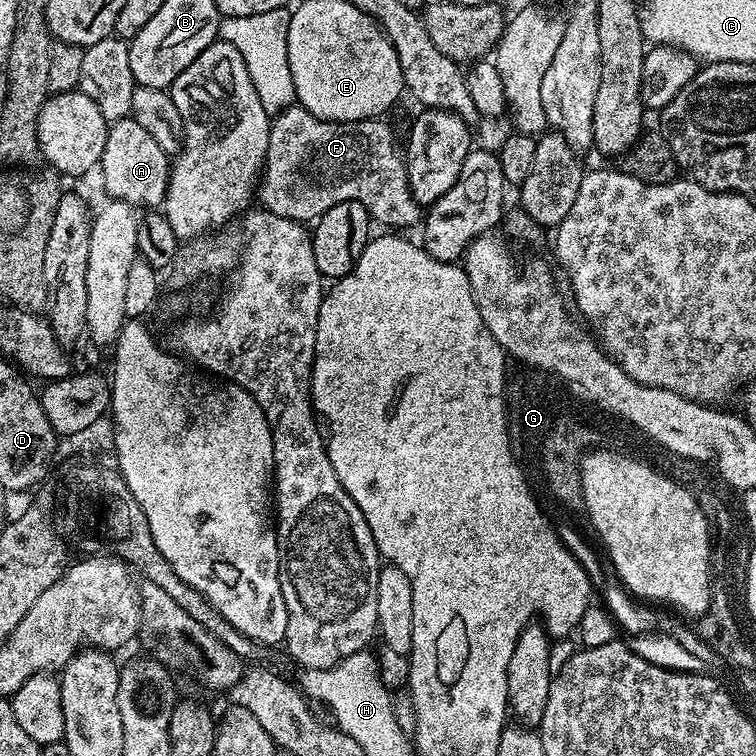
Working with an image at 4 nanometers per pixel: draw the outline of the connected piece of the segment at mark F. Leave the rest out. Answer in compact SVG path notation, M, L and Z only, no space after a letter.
M293 106L284 109L271 121L268 157L258 181L258 200L267 211L276 216L301 222L319 220L330 206L338 202L356 200L366 206L369 217L380 224L389 224L389 229L404 230L411 224L419 225L422 220L422 206L412 196L408 181L408 166L405 153L396 145L396 136L383 119L355 120L354 122L330 122L314 118L304 108Z

